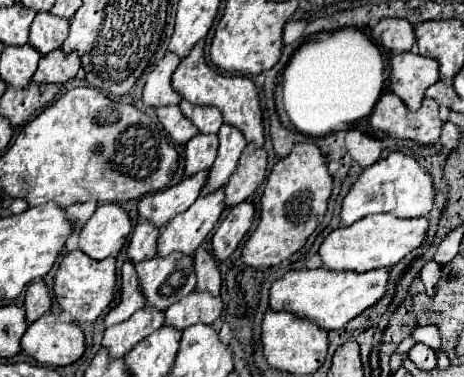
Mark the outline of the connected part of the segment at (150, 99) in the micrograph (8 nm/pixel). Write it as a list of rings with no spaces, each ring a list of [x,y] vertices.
[[[167,53],[161,63],[147,75],[147,83],[143,89],[143,103],[147,107],[167,107],[179,105],[181,95],[175,95],[171,87],[171,75],[175,73],[181,59],[177,55]]]

